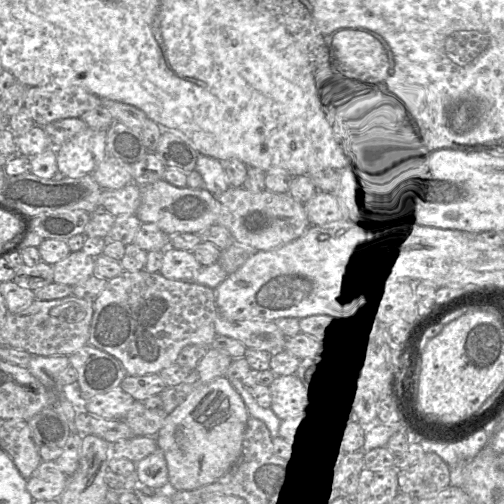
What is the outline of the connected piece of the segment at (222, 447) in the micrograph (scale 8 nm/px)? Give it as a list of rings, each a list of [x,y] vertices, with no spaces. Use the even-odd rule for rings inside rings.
[[[225,377],[195,389],[171,413],[166,414],[155,442],[165,457],[168,485],[175,491],[194,490],[222,477],[236,462],[249,414],[240,395]]]

